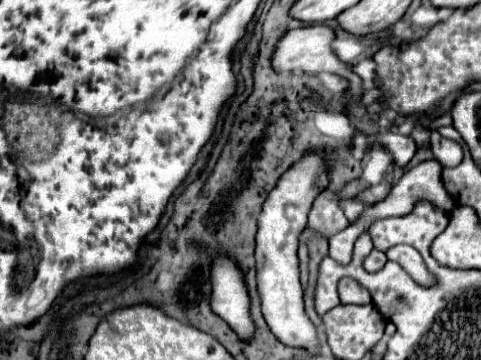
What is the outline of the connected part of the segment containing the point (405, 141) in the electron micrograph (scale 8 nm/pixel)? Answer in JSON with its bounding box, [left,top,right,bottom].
[380,131,416,167]

